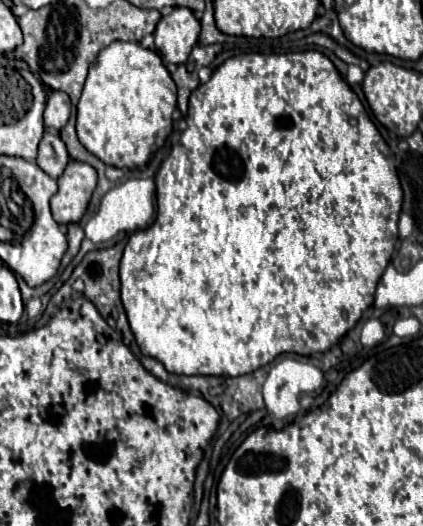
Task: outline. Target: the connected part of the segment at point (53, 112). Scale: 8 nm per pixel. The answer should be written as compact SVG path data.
M52 90L48 94L48 102L46 102L46 110L44 110L44 124L48 128L60 130L62 126L66 126L68 118L70 118L70 98L68 98L68 94Z

